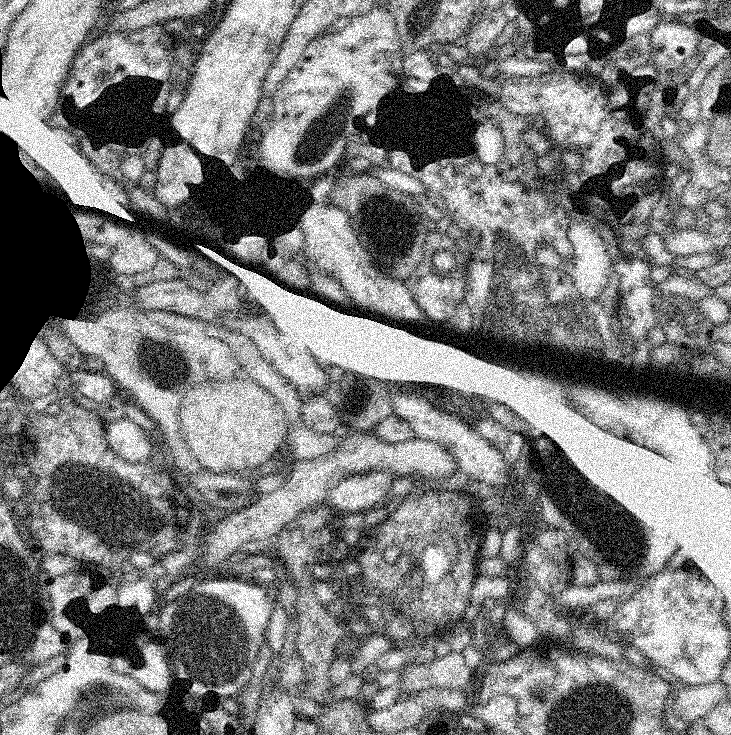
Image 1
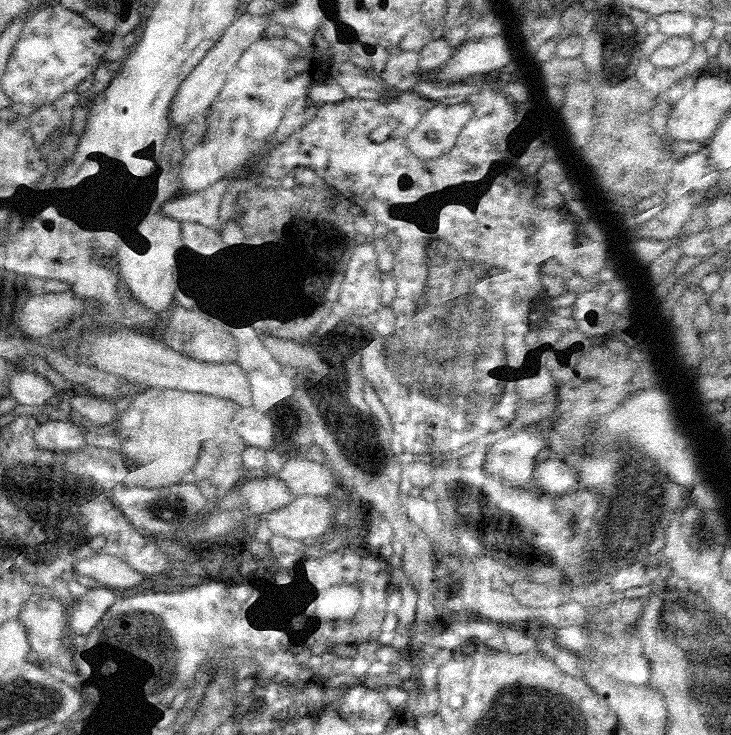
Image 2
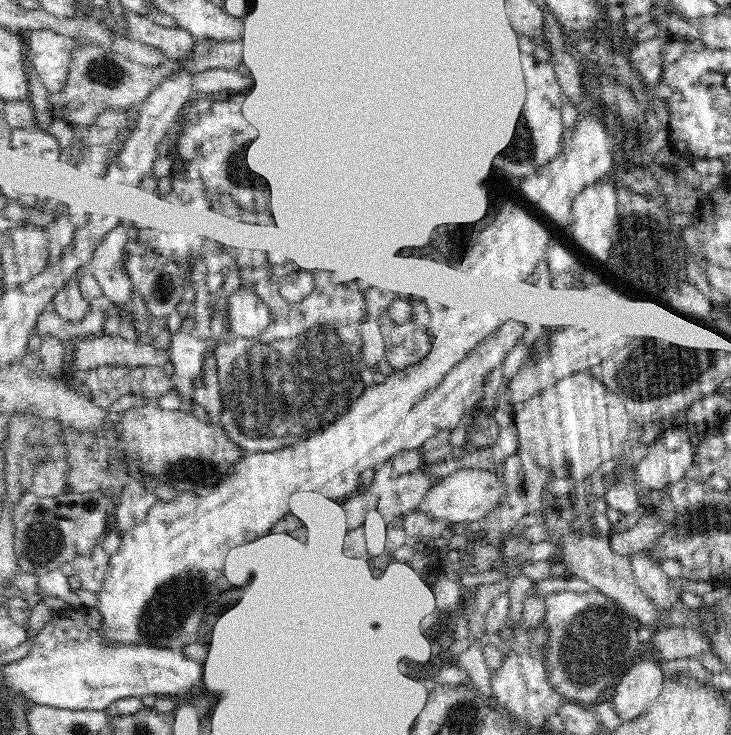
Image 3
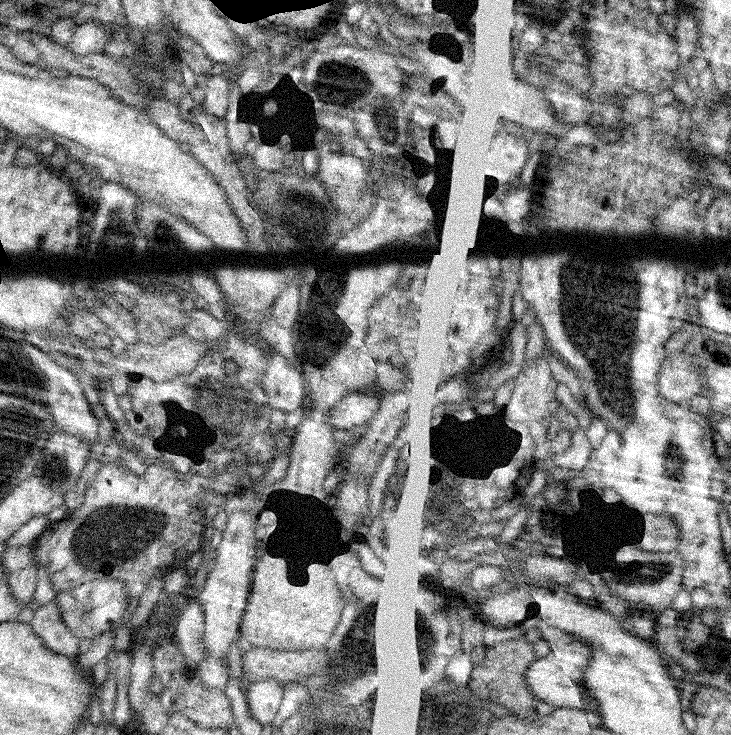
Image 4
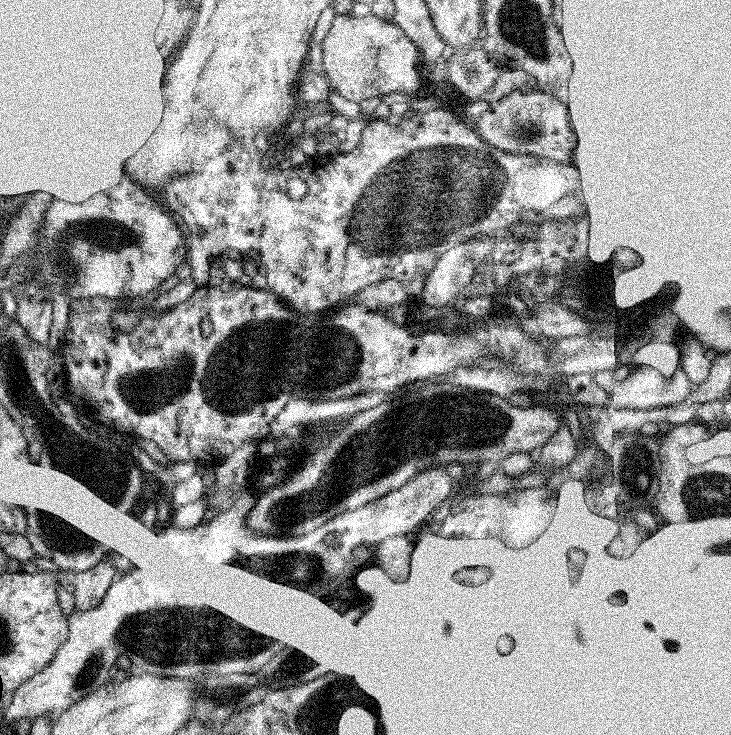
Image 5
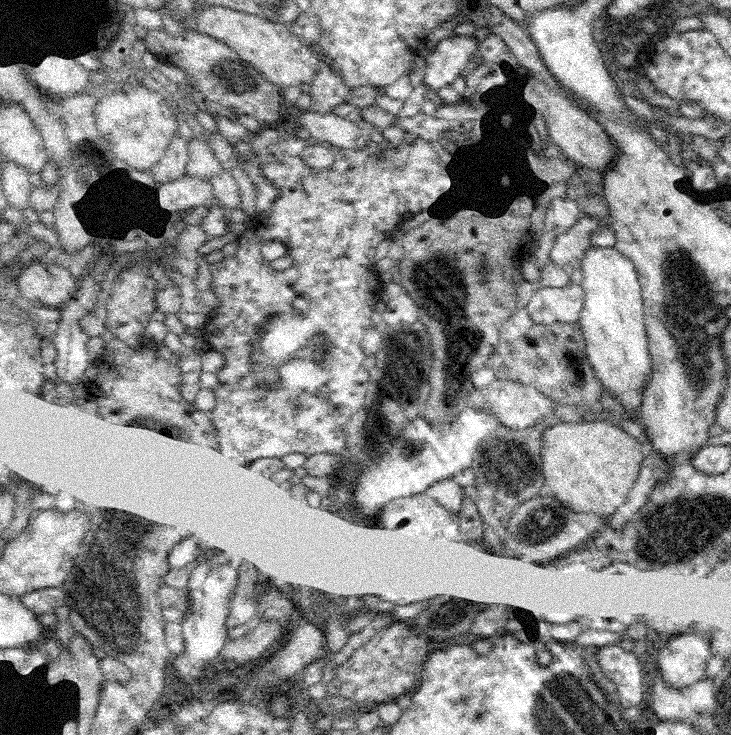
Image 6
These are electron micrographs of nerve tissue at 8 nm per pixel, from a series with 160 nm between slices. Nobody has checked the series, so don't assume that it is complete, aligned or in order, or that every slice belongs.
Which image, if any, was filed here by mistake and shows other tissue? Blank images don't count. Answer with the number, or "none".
5

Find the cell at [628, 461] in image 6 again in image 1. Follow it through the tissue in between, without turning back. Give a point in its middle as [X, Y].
[233, 427]

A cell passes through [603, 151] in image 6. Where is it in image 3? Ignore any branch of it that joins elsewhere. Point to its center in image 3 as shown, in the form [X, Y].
[516, 12]

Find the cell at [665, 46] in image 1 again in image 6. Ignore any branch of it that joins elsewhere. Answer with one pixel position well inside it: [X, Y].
[174, 164]

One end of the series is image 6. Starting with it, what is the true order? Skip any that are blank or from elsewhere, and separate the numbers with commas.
6, 2, 1, 3, 4

